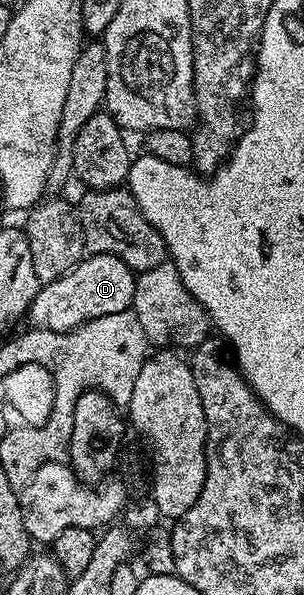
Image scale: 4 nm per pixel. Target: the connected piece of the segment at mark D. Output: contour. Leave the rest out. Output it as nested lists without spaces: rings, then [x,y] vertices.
[[[89,255],[82,259],[80,263],[75,264],[66,275],[44,284],[39,289],[35,301],[31,301],[29,306],[28,322],[33,322],[30,324],[34,328],[43,331],[70,331],[79,325],[83,325],[88,319],[107,317],[111,313],[123,313],[132,308],[136,279],[137,275],[134,271],[123,261],[119,261],[119,257],[114,255]]]

